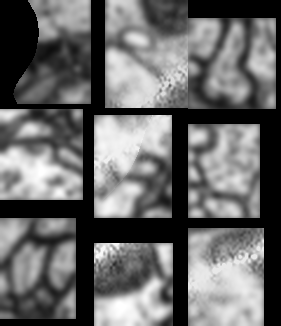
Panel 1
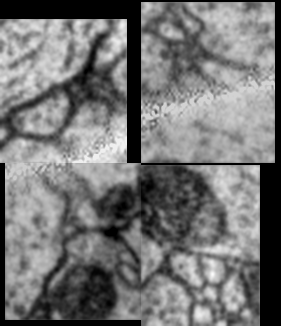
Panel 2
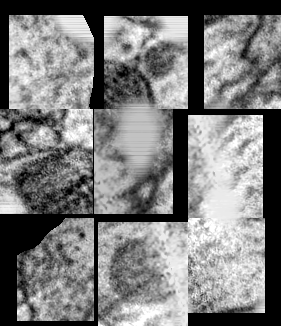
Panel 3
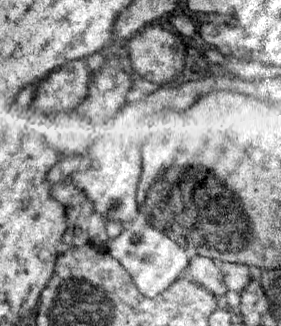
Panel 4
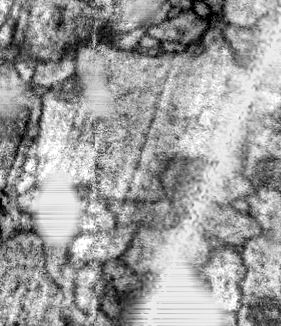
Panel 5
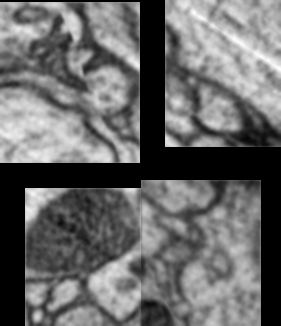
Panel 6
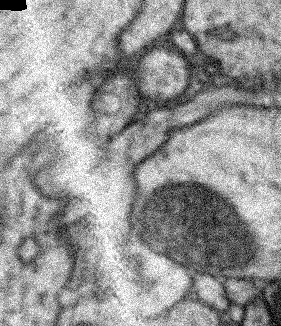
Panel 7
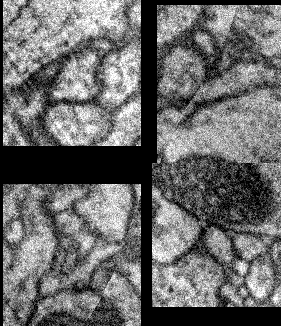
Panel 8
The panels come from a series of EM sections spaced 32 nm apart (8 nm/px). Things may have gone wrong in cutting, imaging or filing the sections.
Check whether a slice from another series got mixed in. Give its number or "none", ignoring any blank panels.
5

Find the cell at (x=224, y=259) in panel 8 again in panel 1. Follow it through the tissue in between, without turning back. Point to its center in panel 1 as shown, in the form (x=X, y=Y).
(x=225, y=211)

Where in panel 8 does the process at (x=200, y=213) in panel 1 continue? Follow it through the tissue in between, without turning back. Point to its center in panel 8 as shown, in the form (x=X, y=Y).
(x=249, y=247)

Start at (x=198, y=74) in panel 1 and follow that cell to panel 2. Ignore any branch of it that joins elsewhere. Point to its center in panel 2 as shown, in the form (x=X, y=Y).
(x=171, y=32)

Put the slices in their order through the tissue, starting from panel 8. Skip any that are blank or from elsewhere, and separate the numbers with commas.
8, 7, 6, 4, 3, 2, 1

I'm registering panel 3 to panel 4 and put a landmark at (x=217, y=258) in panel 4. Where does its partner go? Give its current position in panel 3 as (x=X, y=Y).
(x=34, y=152)

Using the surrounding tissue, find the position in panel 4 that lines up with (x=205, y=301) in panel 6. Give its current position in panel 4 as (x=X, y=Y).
(x=39, y=239)

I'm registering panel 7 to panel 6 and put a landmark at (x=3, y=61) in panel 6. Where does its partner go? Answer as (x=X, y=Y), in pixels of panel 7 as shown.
(x=249, y=80)

